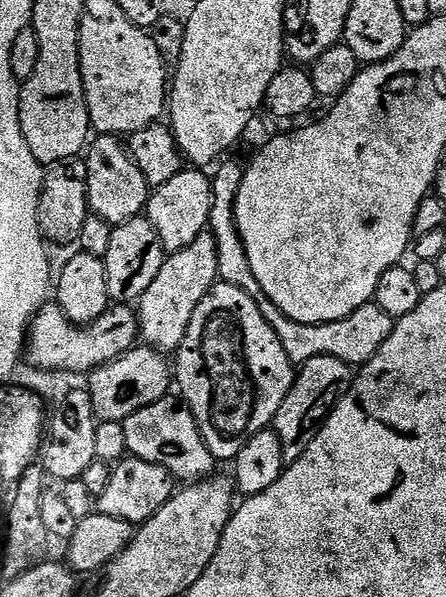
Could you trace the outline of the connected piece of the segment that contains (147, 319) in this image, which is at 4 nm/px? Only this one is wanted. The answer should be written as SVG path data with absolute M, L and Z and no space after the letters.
M208 230L182 252L166 255L164 266L159 274L155 274L155 282L147 286L139 301L140 339L162 354L176 353L187 334L187 326L191 326L191 314L195 314L195 306L199 306L213 285L218 283L218 270L219 254L215 238Z

